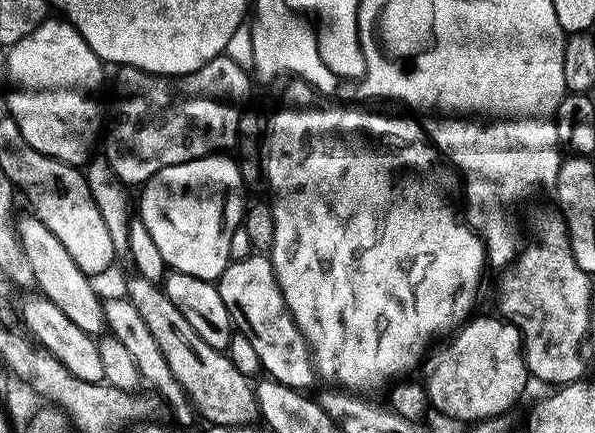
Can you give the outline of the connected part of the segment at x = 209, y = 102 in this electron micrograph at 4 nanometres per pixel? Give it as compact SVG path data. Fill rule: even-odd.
M230 55L212 59L182 77L159 77L125 67L117 73L114 118L109 118L104 133L104 156L122 183L138 187L164 167L218 155L230 151L233 145L235 148L251 74L246 74Z

